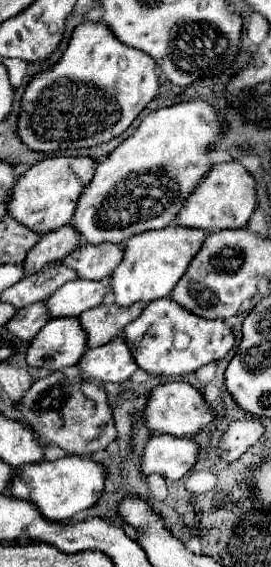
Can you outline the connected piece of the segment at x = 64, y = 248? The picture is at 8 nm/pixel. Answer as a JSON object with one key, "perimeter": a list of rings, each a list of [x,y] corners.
{"perimeter":[[[64,225],[60,229],[40,235],[40,241],[28,251],[28,255],[22,263],[24,273],[26,275],[38,273],[44,265],[66,257],[66,253],[72,253],[72,249],[78,245],[80,245],[80,237],[74,233],[74,229],[70,225]]]}

